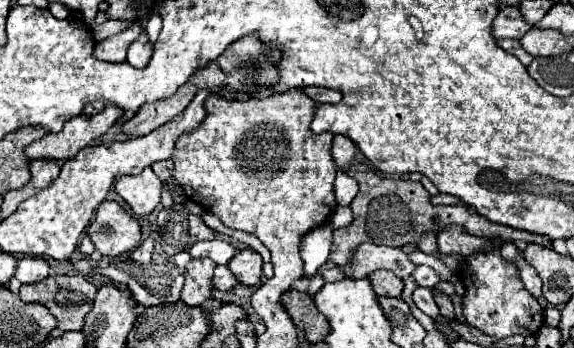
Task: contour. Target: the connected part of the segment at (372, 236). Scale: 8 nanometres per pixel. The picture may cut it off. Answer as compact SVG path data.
M352 164L348 168L348 174L358 180L360 190L350 204L353 212L352 226L344 230L334 230L334 244L330 252L330 260L338 266L348 264L348 258L352 256L352 250L362 244L362 242L372 242L372 244L382 244L382 246L394 246L402 248L408 244L416 244L424 232L434 232L458 224L464 226L468 234L478 236L478 238L502 238L502 240L526 240L530 244L540 244L540 246L552 246L550 238L536 236L524 230L508 228L496 222L488 222L484 216L476 214L474 210L466 206L434 206L430 202L428 190L420 182L412 180L394 180L394 178L382 178L376 172L372 172L366 164Z

